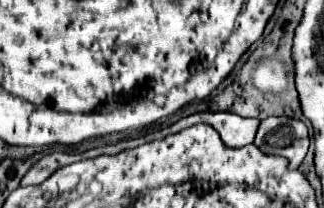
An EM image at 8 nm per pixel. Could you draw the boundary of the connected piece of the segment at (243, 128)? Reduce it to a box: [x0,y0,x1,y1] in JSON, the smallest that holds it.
[169,113,259,147]

